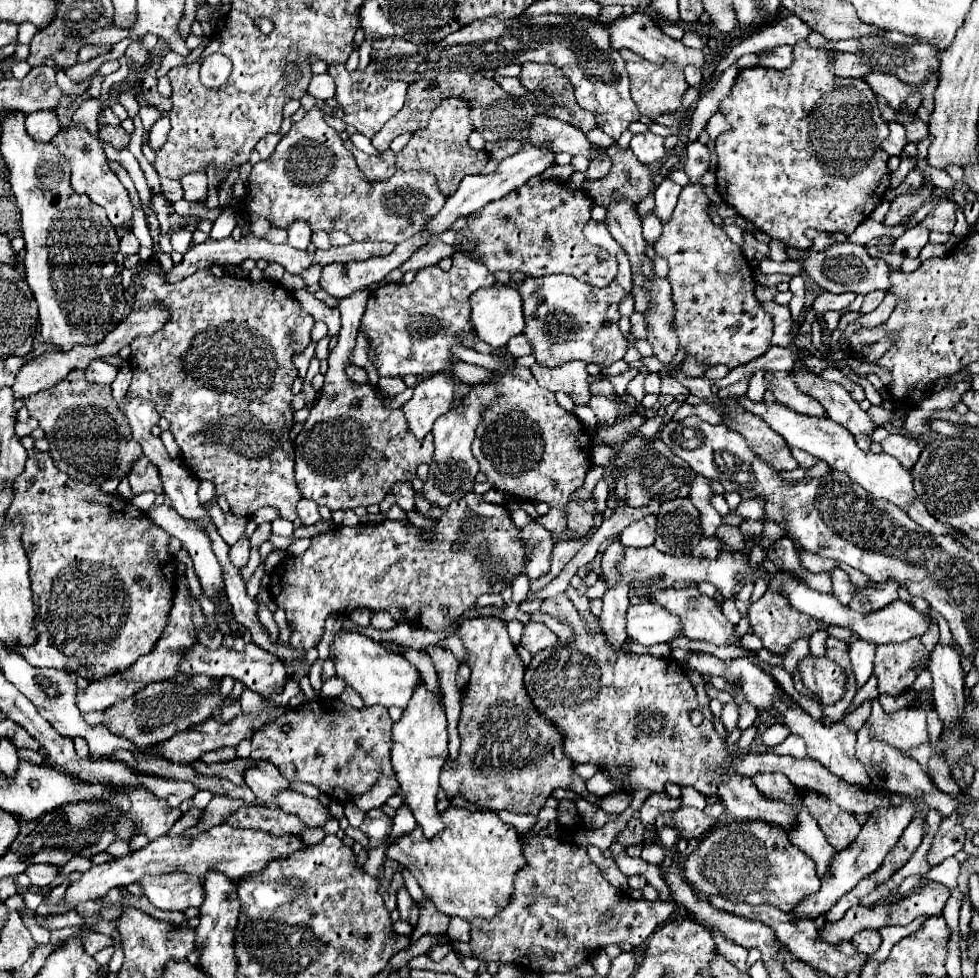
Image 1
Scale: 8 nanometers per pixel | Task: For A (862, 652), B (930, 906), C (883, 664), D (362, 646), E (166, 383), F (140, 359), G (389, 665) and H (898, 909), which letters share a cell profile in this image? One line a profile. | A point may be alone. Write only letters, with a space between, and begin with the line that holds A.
A
B H
C
D G
E F

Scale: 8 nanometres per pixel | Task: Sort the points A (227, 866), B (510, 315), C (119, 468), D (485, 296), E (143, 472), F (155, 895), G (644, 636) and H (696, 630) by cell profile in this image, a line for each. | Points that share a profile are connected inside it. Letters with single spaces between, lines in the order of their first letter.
A
B D
C
E
F
G
H

